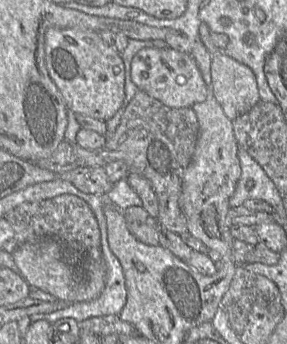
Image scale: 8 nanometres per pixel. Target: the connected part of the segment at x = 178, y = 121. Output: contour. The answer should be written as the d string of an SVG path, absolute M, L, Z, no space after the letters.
M146 92L137 93L128 104L119 126L106 144L95 150L82 148L72 143L78 167L105 167L123 160L130 172L145 177L155 190L159 212L157 222L178 235L188 233L187 222L179 205L182 181L189 166L199 137L199 123L191 107L170 108Z

